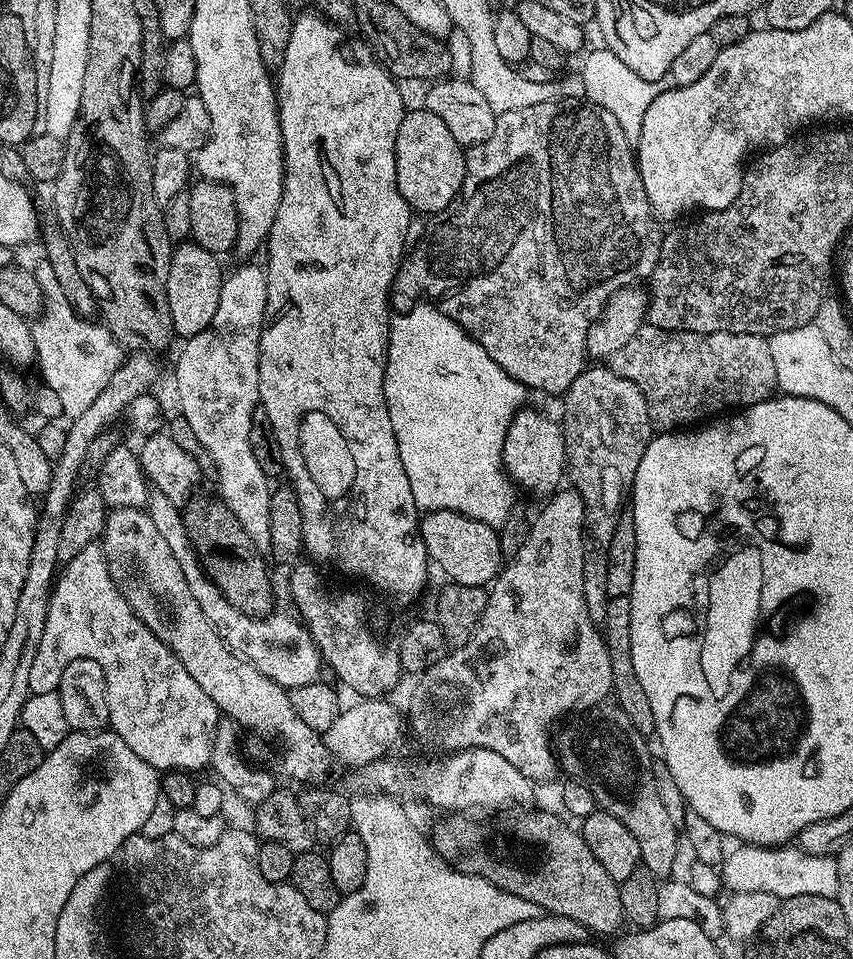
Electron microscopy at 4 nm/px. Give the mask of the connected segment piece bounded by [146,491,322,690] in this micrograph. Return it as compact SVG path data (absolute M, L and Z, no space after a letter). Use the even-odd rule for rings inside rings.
M153 491L146 505L148 516L158 526L162 538L166 538L170 550L174 550L174 558L178 558L178 566L182 566L182 574L186 574L186 586L190 586L190 594L194 594L198 606L202 606L202 614L210 621L210 626L218 630L222 642L236 656L241 656L247 664L254 665L266 678L278 682L285 690L314 683L321 675L322 657L315 641L307 628L295 615L247 616L231 604L224 596L223 590L208 577L201 564L196 549L192 547L192 539L188 536L188 527L184 525L181 509L170 498L158 491Z

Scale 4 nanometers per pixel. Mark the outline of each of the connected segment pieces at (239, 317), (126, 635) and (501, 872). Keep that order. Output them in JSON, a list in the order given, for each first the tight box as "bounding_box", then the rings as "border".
[{"bounding_box":[176,262,272,550],"border":[[[252,262],[245,264],[248,264],[245,268],[236,268],[225,275],[218,314],[214,314],[210,326],[202,334],[183,341],[184,349],[176,360],[176,396],[180,399],[179,415],[190,422],[190,430],[206,446],[206,454],[214,462],[214,480],[220,483],[219,499],[242,522],[242,530],[250,534],[254,546],[268,550],[272,547],[272,488],[270,477],[258,466],[254,450],[250,450],[250,418],[260,404],[258,362],[268,278],[263,267],[255,268]]]},{"bounding_box":[30,543,222,773],"border":[[[99,543],[86,546],[73,560],[59,569],[50,598],[50,614],[46,614],[46,631],[38,642],[38,654],[30,670],[30,693],[50,694],[60,687],[62,670],[78,658],[90,658],[102,666],[108,687],[111,731],[119,736],[142,762],[157,770],[179,770],[195,773],[196,768],[207,769],[212,762],[212,732],[222,713],[215,702],[186,674],[186,666],[145,626],[126,602],[114,582]]]},{"bounding_box":[430,812,626,937],"border":[[[524,812],[521,816],[512,816],[497,824],[479,824],[476,821],[479,819],[464,814],[445,816],[448,817],[433,826],[430,843],[449,868],[465,872],[467,876],[486,878],[494,886],[534,902],[534,906],[545,913],[574,918],[574,922],[581,924],[591,935],[593,932],[596,936],[615,937],[625,927],[626,919],[619,898],[620,884],[610,878],[610,874],[606,874],[602,862],[598,862],[590,846],[586,846],[583,835],[577,829],[575,832],[567,824],[567,819],[559,820],[552,812]]]}]

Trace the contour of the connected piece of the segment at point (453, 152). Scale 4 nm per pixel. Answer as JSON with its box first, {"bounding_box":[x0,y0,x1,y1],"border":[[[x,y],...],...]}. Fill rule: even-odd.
{"bounding_box":[396,106,466,213],"border":[[[417,106],[413,112],[412,109],[405,111],[402,126],[398,126],[398,138],[396,139],[396,181],[402,198],[406,198],[413,213],[440,212],[446,206],[450,206],[455,196],[460,195],[460,188],[464,185],[466,174],[465,155],[465,149],[456,141],[454,134],[450,134],[450,130],[444,125],[442,118],[438,118],[438,114],[430,114],[423,106]]]}

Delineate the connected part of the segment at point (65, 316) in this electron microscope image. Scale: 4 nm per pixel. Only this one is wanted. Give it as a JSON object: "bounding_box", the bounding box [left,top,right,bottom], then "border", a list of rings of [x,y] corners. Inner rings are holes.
{"bounding_box":[32,262,122,418],"border":[[[40,262],[40,265],[35,265],[34,271],[44,295],[43,315],[35,321],[32,330],[36,347],[35,363],[40,364],[40,372],[45,380],[43,383],[58,394],[64,407],[64,416],[75,418],[82,414],[82,410],[93,405],[102,390],[106,390],[110,378],[121,366],[122,349],[103,323],[92,324],[96,322],[75,312],[66,294],[62,294],[62,286],[49,264]]]}

